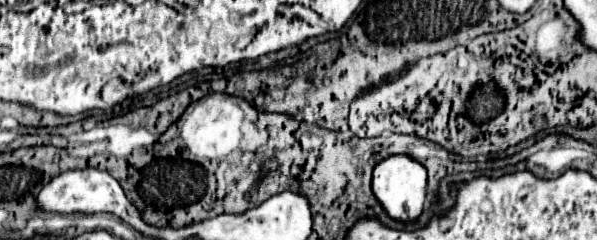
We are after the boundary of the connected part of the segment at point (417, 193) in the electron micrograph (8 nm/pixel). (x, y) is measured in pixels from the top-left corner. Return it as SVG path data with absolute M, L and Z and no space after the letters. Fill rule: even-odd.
M392 155L374 167L372 191L374 197L380 201L380 205L384 207L384 211L388 213L388 217L402 223L416 221L422 213L426 195L426 169L406 155Z

